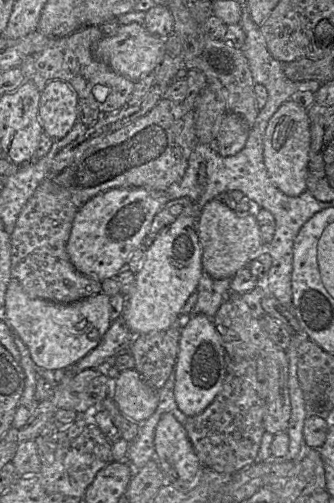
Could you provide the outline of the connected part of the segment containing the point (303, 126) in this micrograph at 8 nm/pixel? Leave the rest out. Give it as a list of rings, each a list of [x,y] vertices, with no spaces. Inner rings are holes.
[[[291,99],[285,101],[268,121],[263,137],[263,159],[273,184],[288,196],[299,196],[307,189],[310,143],[311,131],[307,109]]]

